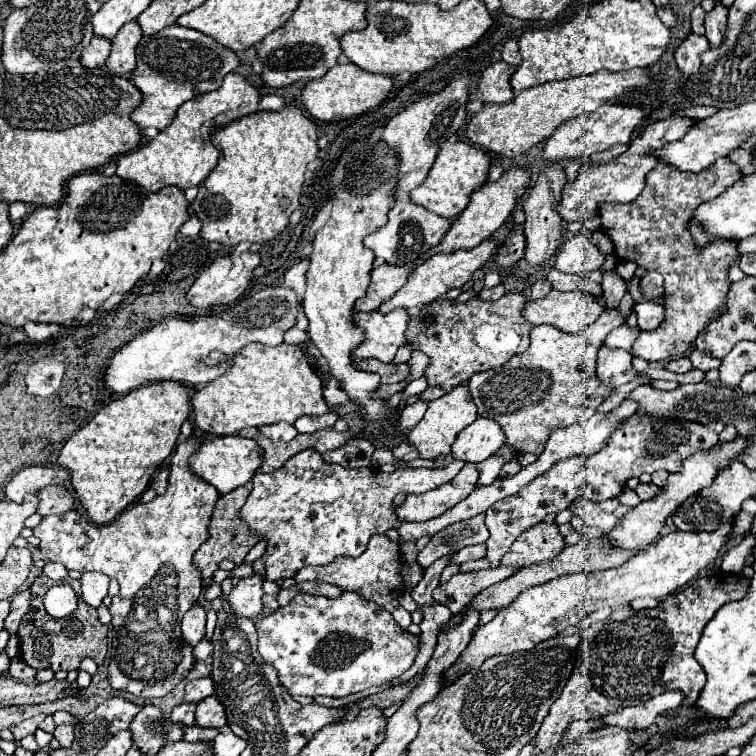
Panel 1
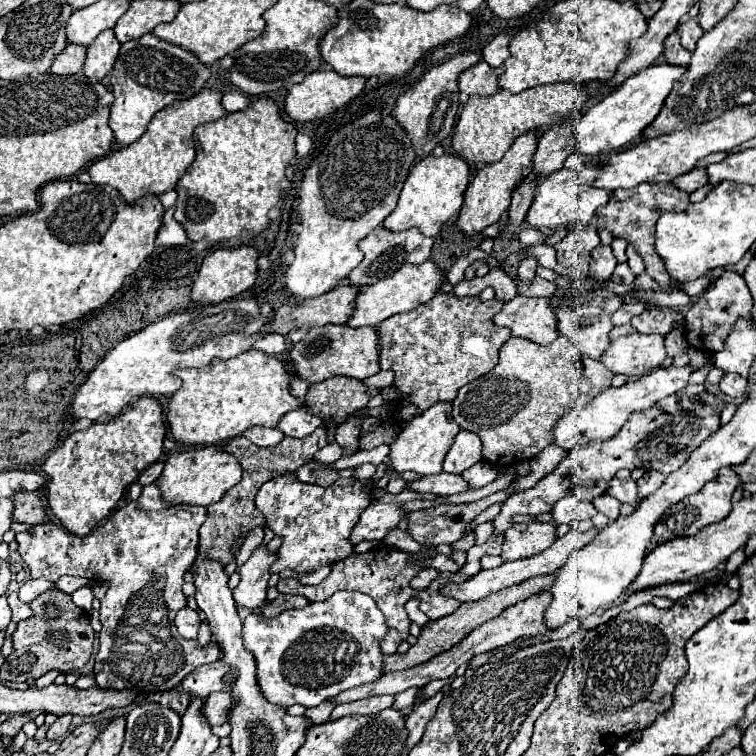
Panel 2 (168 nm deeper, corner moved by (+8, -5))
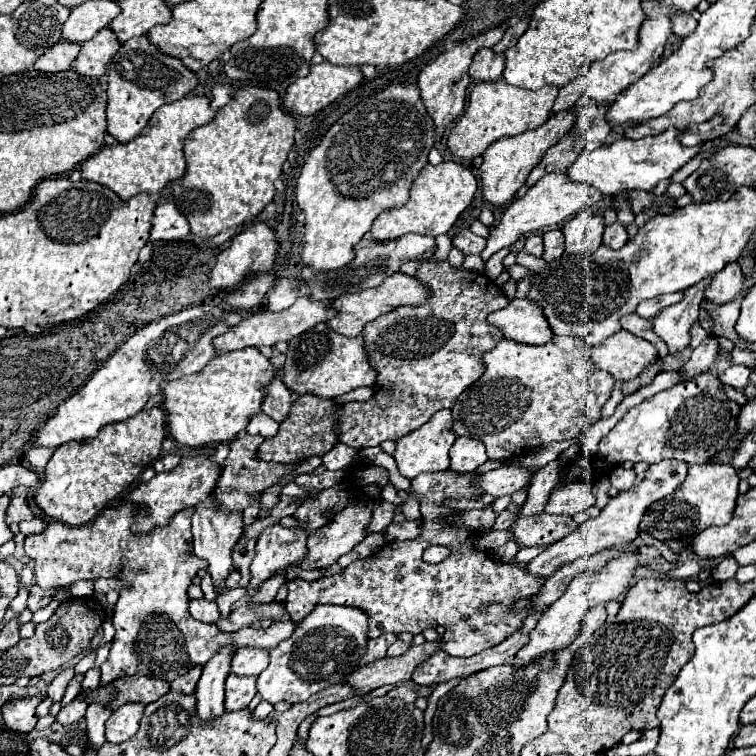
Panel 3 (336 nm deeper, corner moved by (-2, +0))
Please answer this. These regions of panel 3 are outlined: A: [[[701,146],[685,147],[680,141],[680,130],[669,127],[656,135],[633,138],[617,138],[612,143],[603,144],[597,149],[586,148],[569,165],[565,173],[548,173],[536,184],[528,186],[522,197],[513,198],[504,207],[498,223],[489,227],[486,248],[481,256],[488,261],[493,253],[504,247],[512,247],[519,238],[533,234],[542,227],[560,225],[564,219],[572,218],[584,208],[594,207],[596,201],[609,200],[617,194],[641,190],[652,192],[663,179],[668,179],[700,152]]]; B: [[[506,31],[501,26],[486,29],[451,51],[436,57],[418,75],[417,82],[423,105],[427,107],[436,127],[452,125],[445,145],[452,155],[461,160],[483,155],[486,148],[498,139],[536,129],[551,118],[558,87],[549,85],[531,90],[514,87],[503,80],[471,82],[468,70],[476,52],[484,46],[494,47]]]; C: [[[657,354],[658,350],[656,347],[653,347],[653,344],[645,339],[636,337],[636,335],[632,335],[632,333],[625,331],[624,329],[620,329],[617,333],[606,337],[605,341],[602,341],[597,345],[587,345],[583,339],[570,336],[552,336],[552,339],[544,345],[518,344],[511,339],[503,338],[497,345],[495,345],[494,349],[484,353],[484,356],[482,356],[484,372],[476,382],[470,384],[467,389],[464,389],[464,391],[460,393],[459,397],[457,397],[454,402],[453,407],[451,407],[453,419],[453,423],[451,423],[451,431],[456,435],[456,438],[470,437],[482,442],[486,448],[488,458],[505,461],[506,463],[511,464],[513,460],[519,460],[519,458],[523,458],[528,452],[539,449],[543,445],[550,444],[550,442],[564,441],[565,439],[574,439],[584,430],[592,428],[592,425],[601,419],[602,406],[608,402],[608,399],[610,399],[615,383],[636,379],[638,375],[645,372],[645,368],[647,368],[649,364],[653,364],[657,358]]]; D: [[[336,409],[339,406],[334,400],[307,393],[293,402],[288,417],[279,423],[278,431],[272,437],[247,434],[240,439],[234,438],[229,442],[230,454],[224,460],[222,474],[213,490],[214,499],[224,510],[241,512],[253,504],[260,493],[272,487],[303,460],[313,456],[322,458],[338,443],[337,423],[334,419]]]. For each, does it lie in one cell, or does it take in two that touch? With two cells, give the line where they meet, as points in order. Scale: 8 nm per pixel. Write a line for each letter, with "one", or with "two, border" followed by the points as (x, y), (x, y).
A: two, border (565, 173), (573, 181), (583, 182), (592, 186), (604, 198)
B: two, border (472, 83), (467, 90), (463, 111), (452, 124)
C: two, border (587, 345), (589, 359), (599, 369), (605, 370), (616, 381)
D: two, border (264, 437), (256, 452), (256, 455), (261, 460), (284, 464), (299, 463)

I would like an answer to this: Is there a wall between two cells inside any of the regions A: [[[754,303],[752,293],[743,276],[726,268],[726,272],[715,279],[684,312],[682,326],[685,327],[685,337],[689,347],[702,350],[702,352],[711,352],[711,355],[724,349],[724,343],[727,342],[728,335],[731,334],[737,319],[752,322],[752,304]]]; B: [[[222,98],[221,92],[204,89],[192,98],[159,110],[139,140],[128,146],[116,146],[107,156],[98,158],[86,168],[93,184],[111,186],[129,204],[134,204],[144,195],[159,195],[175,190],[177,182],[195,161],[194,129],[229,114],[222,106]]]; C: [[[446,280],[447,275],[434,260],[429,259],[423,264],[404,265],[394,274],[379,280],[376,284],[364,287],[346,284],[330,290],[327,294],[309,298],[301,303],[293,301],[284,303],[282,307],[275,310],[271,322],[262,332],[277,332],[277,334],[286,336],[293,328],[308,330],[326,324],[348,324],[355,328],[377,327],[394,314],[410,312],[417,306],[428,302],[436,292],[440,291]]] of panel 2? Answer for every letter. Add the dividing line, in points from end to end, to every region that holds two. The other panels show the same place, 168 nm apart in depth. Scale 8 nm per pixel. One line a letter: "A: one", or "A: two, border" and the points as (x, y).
A: one
B: one
C: two, border (361, 287), (355, 300), (355, 308), (347, 323)

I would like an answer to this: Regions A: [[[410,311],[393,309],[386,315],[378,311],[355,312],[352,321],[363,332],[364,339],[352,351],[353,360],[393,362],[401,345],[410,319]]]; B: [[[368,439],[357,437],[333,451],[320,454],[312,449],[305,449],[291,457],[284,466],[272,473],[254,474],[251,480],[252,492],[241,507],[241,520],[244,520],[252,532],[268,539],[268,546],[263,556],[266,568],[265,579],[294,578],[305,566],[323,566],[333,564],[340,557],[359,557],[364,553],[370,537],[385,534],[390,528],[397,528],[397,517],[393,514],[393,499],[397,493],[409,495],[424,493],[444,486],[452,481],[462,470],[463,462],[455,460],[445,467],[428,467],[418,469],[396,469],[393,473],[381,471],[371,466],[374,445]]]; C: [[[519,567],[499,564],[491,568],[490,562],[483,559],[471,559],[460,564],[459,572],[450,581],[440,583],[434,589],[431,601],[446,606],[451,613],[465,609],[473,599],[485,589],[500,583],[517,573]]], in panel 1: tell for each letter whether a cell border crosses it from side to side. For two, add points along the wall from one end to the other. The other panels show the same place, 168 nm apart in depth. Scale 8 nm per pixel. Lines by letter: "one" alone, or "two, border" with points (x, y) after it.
A: one
B: two, border (322, 454), (321, 457), (329, 463), (340, 464), (350, 468), (370, 466)
C: two, border (490, 568), (474, 570), (459, 572)

